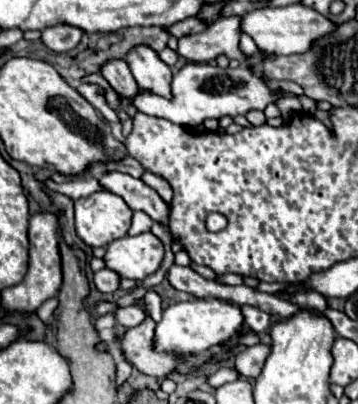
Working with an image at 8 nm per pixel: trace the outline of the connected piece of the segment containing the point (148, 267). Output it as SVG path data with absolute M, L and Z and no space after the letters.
M140 233L136 237L116 239L106 247L106 267L120 277L142 281L160 269L164 259L164 243L154 233Z

